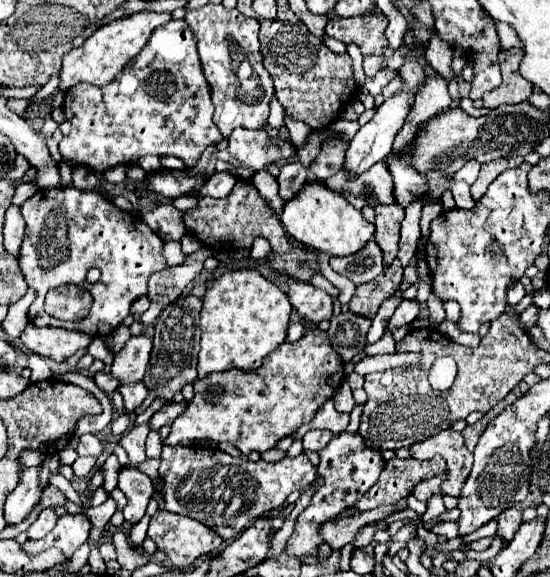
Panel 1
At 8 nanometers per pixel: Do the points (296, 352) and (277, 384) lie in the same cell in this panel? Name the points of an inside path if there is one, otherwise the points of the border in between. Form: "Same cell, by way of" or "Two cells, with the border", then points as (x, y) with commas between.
Same cell, by way of (289, 368)

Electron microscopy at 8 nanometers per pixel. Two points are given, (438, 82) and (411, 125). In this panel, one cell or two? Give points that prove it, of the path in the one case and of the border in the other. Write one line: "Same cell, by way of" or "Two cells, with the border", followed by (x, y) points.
Same cell, by way of (428, 104)

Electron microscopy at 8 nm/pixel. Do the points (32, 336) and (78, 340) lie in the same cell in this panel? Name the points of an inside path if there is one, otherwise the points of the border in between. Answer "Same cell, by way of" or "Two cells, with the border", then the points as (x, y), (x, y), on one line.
Same cell, by way of (55, 345)

